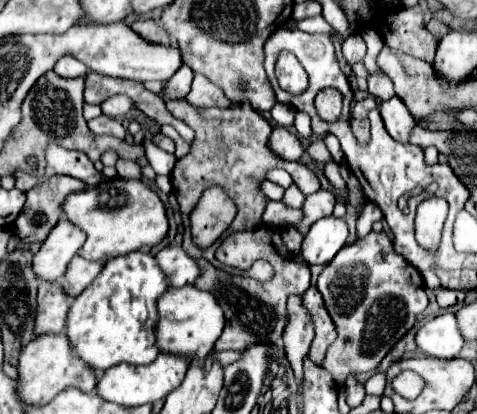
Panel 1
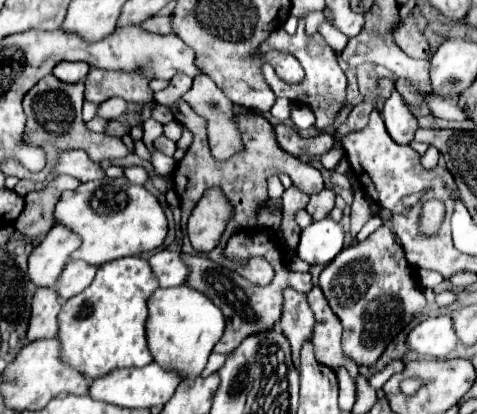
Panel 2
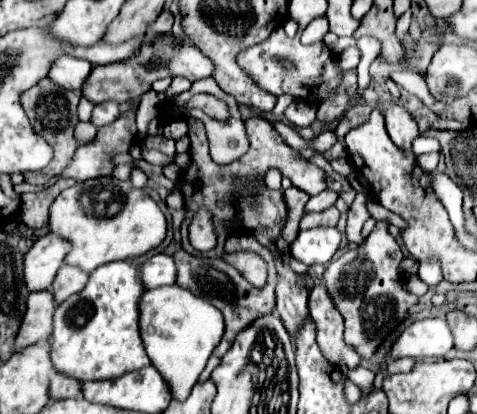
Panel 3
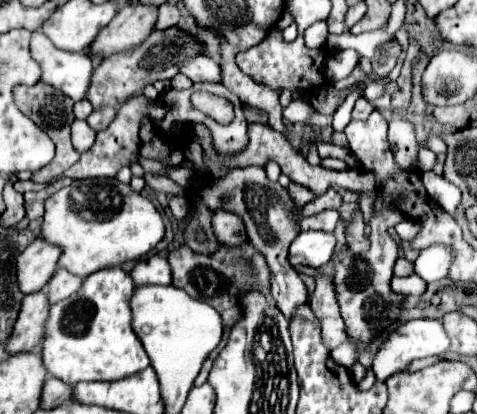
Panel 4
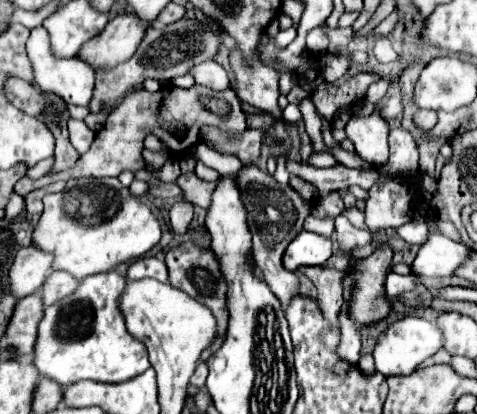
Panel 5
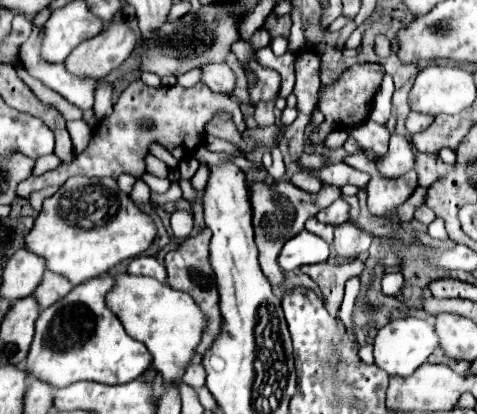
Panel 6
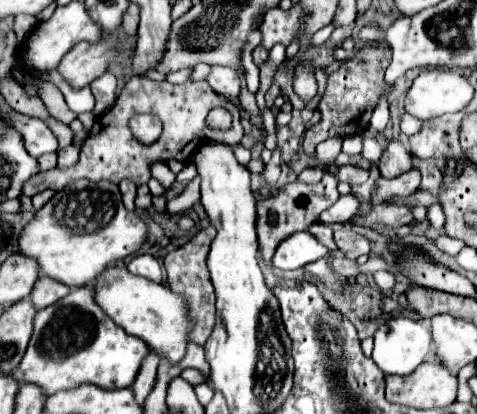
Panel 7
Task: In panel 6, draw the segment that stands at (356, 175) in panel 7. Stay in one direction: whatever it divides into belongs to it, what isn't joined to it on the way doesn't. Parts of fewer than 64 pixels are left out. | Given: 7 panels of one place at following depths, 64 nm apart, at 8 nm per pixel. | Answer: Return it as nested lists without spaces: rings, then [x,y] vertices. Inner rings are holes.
[[[344,162],[332,164],[332,166],[316,172],[316,176],[322,180],[322,184],[334,184],[338,188],[342,188],[344,184],[354,184],[358,188],[364,188],[370,182],[370,176],[366,172],[360,172]]]

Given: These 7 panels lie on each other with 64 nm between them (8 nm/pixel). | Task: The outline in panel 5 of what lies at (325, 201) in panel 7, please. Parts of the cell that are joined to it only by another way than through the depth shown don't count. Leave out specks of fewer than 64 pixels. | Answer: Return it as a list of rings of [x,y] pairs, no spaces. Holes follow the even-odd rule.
[[[244,166],[236,174],[242,202],[248,212],[248,224],[252,230],[252,248],[254,260],[264,274],[264,282],[272,288],[272,292],[280,298],[282,306],[286,308],[288,302],[298,294],[298,278],[294,272],[282,266],[282,254],[286,246],[302,232],[302,224],[312,210],[312,204],[306,202],[294,188],[288,184],[278,184],[270,174],[258,170],[256,166]]]

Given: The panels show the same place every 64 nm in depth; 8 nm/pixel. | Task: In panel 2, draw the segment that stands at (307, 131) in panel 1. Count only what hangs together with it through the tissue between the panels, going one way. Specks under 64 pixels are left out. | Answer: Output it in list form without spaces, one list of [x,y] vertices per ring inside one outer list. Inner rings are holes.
[[[292,104],[292,110],[290,110],[290,120],[294,122],[296,128],[300,130],[306,130],[314,124],[314,116],[312,116],[312,110],[306,106],[306,104]]]

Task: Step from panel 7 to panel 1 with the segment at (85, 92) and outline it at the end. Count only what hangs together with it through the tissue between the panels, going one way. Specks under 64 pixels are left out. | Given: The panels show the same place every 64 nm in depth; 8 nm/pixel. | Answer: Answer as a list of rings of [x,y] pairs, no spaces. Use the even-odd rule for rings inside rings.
[[[66,54],[66,56],[62,56],[62,58],[56,62],[54,72],[56,72],[58,76],[62,76],[62,78],[78,78],[78,76],[86,76],[88,68],[86,68],[82,62],[78,62],[74,56]]]

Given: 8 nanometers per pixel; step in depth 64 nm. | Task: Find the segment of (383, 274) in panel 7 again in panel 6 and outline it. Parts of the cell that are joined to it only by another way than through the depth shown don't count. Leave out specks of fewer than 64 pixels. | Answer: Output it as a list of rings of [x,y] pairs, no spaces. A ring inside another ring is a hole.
[[[388,272],[382,276],[382,292],[386,296],[394,296],[402,288],[402,282],[404,282],[404,278],[400,272]]]

